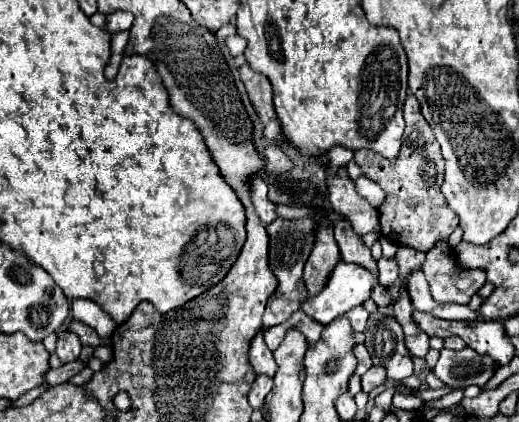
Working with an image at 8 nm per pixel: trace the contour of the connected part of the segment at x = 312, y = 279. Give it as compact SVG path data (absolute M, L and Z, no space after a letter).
M318 224L316 226L316 244L304 266L304 284L308 288L308 294L320 292L322 284L326 282L330 270L336 266L338 260L340 260L340 250L332 236L332 226Z

